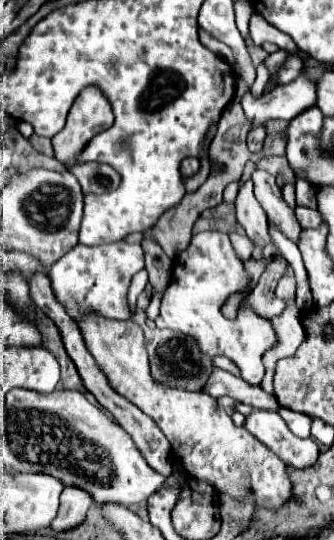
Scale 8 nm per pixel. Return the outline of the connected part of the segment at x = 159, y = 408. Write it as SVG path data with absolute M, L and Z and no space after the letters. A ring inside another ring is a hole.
M83 314L75 322L83 334L87 350L105 372L111 388L155 420L171 442L175 456L191 476L211 482L219 492L233 498L243 498L251 488L257 496L257 506L265 508L279 508L291 496L285 462L247 432L245 426L237 426L229 412L219 410L215 398L205 392L175 390L153 382L143 344L143 330L133 320L107 320L99 314Z

